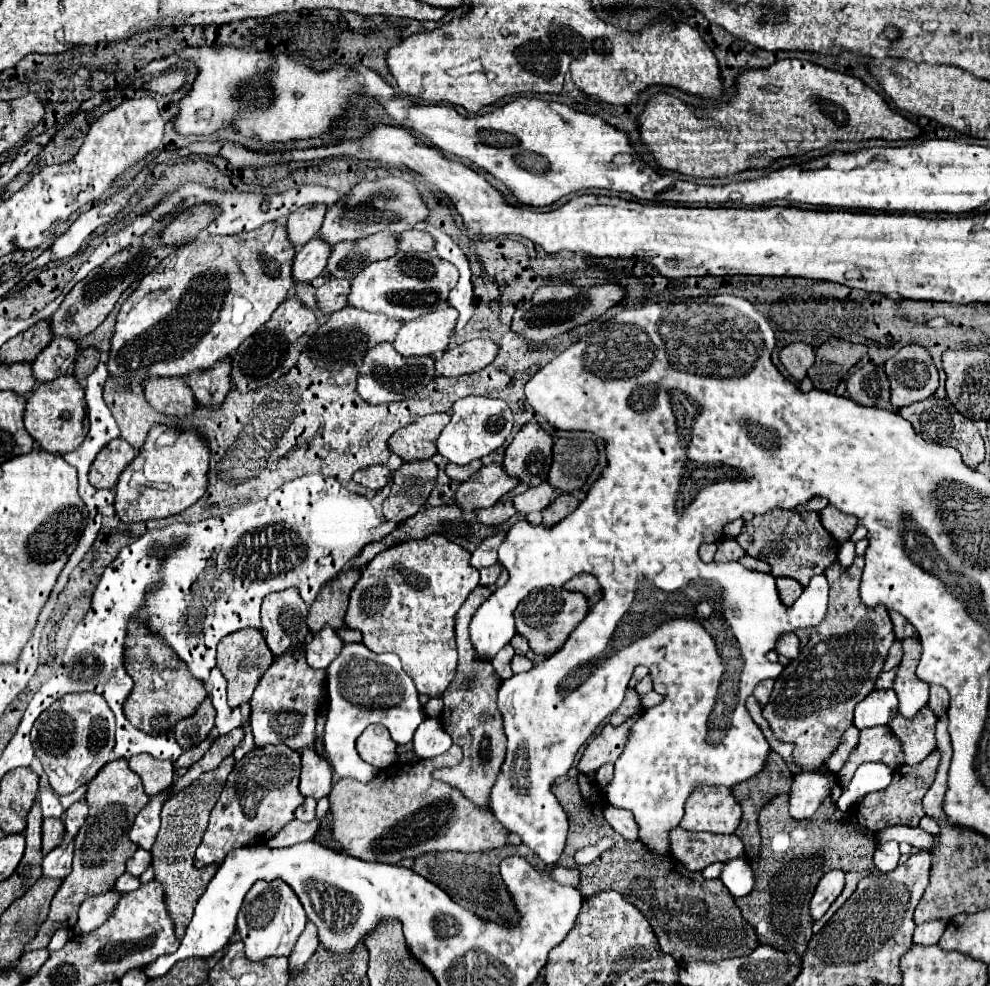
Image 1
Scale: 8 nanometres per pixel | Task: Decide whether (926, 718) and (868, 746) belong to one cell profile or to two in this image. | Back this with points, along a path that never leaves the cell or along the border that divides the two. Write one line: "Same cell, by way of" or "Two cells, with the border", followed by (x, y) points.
Two cells, with the border (888, 725), (890, 730), (892, 730), (892, 734), (897, 736), (902, 743), (904, 764)

